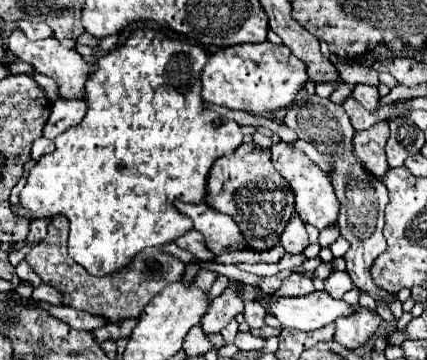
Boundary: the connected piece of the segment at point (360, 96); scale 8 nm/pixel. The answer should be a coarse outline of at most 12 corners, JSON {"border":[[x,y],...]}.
{"border":[[356,84],[352,96],[376,112],[380,94],[376,86]]}

